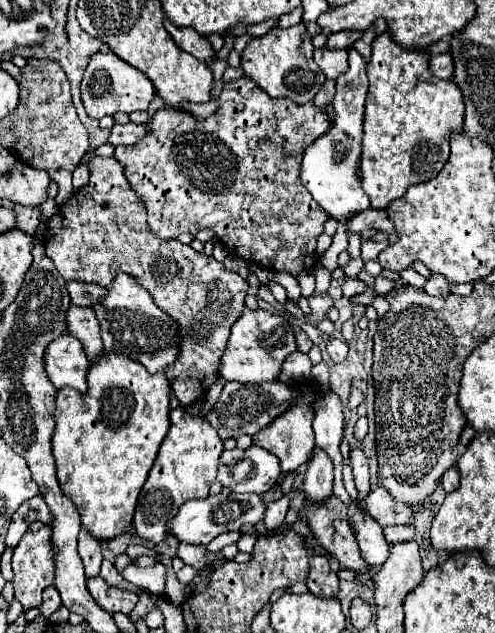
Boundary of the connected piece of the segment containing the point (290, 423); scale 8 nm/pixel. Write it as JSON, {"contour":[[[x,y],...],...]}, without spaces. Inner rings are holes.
{"contour":[[[304,382],[304,384],[298,384],[292,388],[296,392],[296,398],[286,410],[284,414],[280,414],[278,418],[274,418],[270,424],[266,424],[254,438],[252,442],[256,446],[262,446],[266,448],[268,452],[272,452],[274,456],[278,456],[280,460],[280,466],[282,470],[296,470],[298,466],[310,462],[312,458],[312,452],[316,448],[316,442],[314,442],[314,430],[312,430],[312,422],[314,422],[314,408],[312,404],[316,402],[318,398],[318,386],[314,382]]]}

